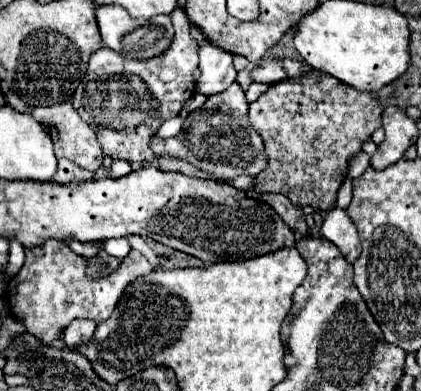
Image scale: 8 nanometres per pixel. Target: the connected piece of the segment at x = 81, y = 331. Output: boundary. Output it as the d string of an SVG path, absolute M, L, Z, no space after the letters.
M74 320L66 330L64 330L64 342L68 348L76 350L80 344L86 344L96 330L96 322L92 320Z

